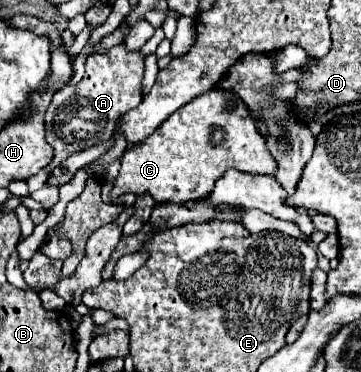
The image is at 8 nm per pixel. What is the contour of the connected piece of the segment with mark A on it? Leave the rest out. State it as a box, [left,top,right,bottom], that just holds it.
[46,44,144,174]

